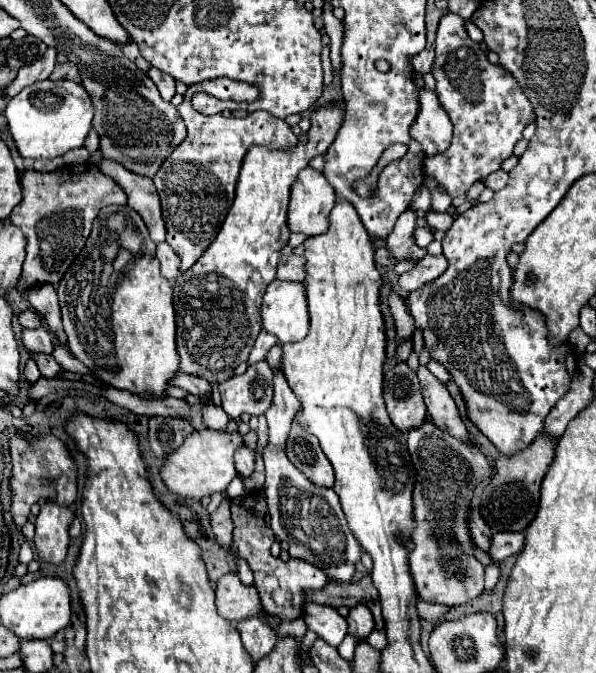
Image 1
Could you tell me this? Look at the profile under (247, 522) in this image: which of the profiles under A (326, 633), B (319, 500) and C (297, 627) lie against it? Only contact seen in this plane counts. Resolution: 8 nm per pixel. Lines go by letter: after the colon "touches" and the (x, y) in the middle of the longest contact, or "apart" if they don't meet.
A: touches (303, 608)
B: touches (312, 564)
C: touches (291, 619)

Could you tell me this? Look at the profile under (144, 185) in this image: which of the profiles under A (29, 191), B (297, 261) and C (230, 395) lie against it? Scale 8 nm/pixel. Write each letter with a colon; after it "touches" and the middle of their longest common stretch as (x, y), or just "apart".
A: touches (114, 182)
B: apart
C: apart

